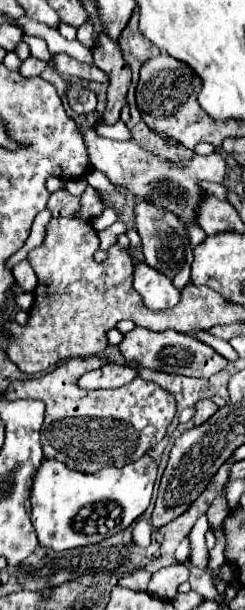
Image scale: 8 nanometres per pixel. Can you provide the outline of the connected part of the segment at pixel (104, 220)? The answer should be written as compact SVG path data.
M104 209L104 213L102 213L100 217L90 219L90 225L92 225L96 231L102 231L102 229L108 229L114 221L118 221L116 211L112 211L112 209Z

